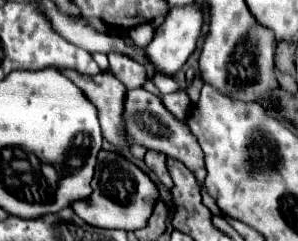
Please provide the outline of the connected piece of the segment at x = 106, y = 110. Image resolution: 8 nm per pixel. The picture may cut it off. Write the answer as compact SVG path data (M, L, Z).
M59 67L59 71L65 77L69 77L85 93L85 97L97 107L103 139L107 139L113 145L129 145L121 133L123 97L127 91L125 85L111 71L97 73L97 75L83 75L79 71L61 69L61 67Z

